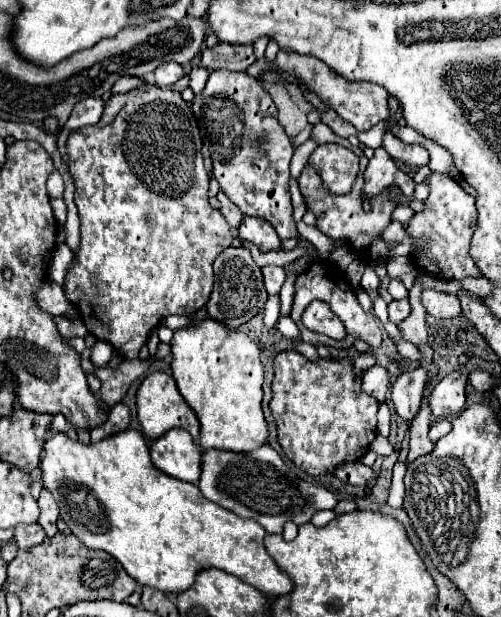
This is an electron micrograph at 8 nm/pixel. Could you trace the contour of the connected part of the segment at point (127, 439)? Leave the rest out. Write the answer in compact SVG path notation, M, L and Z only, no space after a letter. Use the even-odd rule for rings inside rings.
M125 430L91 446L73 442L65 434L55 434L45 442L43 454L41 470L45 488L59 502L61 518L67 522L71 532L89 548L103 548L113 558L117 558L125 572L141 586L179 594L195 582L197 572L219 568L245 580L265 596L277 598L291 592L293 580L279 570L263 546L265 530L259 528L255 520L235 516L233 512L207 500L195 484L187 484L159 472L151 464L149 448L141 432Z

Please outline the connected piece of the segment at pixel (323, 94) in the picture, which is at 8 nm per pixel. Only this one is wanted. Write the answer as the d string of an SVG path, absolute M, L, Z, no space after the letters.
M279 50L275 64L281 70L287 72L295 72L297 76L301 76L303 86L311 88L315 94L319 94L321 100L325 100L343 120L351 122L357 130L369 130L375 124L379 124L381 120L389 118L389 106L387 106L387 98L389 94L379 88L377 84L367 84L367 82L351 82L351 80L343 80L343 76L335 74L325 62L313 58L313 56L301 56L295 52L287 52L287 50Z

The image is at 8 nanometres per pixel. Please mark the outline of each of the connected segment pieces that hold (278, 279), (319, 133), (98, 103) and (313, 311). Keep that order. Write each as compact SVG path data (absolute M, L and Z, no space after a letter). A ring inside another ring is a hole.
M263 266L263 278L265 278L265 288L269 294L279 294L283 282L285 282L285 270L281 266Z
M315 124L315 126L313 126L313 130L311 130L311 136L309 136L309 138L311 138L311 140L315 140L315 144L317 144L317 146L333 142L333 144L339 144L339 146L349 148L351 152L355 152L355 148L357 148L357 146L353 146L347 138L339 138L339 136L337 136L329 126L325 126L325 124Z
M87 98L87 100L81 100L79 104L75 104L69 120L67 120L59 133L57 142L58 150L61 152L61 156L67 165L69 164L69 159L65 144L69 132L75 130L75 128L81 128L81 126L93 126L93 124L97 124L99 118L101 118L101 112L103 112L103 100L101 98Z
M319 300L311 302L309 308L303 314L303 324L309 330L327 334L329 338L335 338L335 340L345 338L345 326L343 326L343 322L329 310L329 306L325 302L319 302Z

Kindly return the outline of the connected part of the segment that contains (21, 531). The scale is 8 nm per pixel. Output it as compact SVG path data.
M19 524L15 528L15 538L13 542L17 542L19 548L33 548L37 544L41 544L45 538L43 528L39 528L39 524Z

